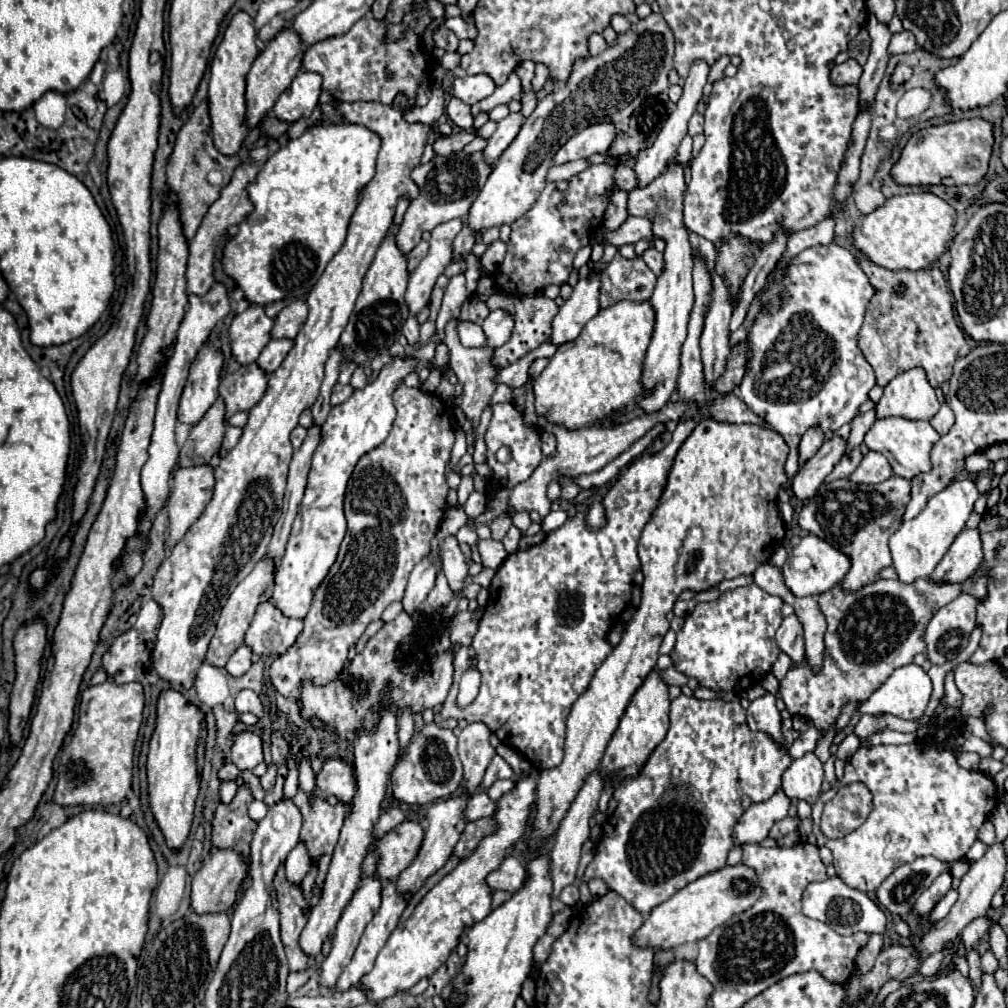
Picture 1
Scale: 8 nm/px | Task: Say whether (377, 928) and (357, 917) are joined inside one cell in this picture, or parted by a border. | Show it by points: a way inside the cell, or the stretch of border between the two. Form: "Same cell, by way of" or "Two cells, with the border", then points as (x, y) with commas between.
Two cells, with the border (334, 990), (341, 972), (351, 962), (367, 924), (371, 922), (377, 910), (381, 907), (381, 894), (384, 883)

